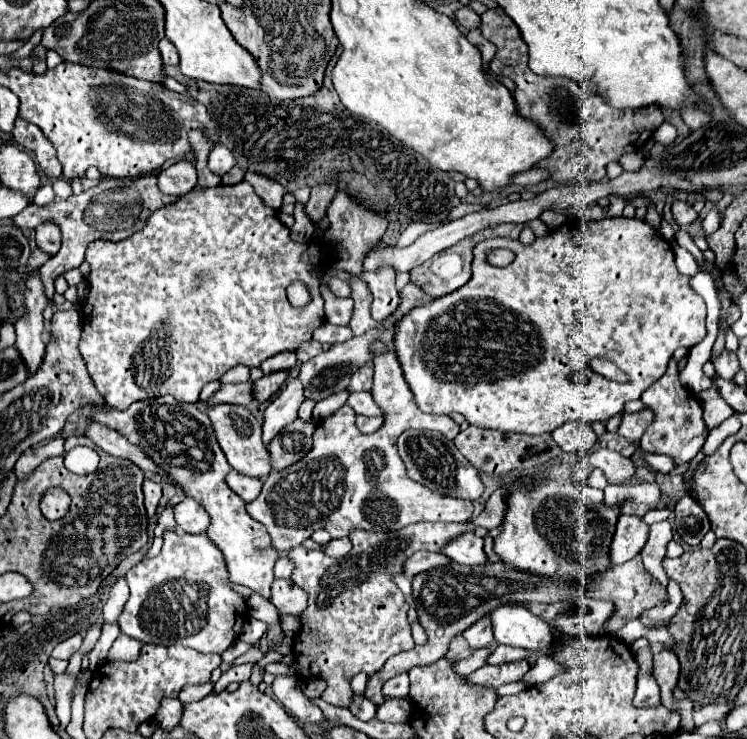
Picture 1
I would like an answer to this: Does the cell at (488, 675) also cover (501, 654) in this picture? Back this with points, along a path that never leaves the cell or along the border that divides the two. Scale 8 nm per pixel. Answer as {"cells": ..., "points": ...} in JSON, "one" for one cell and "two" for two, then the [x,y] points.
{"cells":"two","points":[[487,663],[491,665],[502,665],[510,662],[519,662],[528,659]]}

